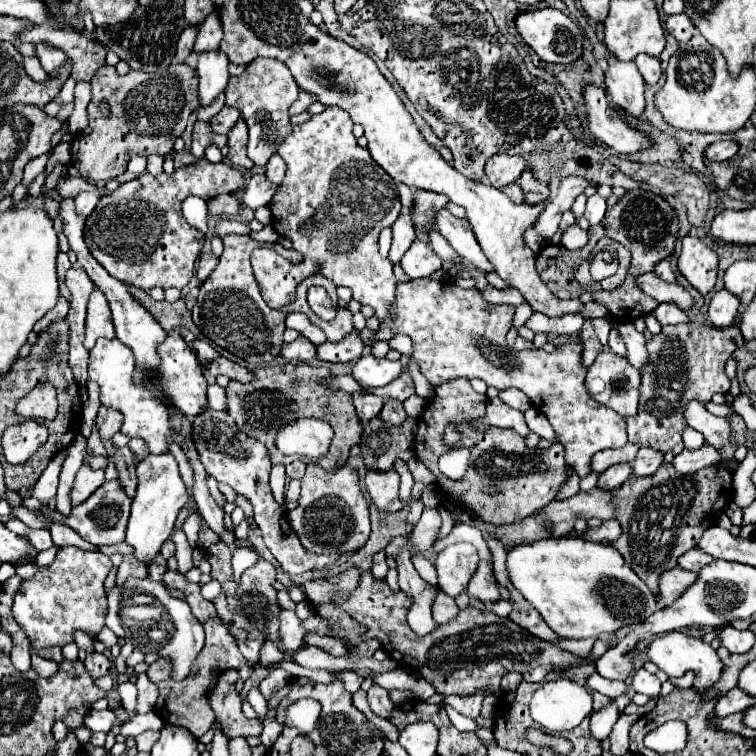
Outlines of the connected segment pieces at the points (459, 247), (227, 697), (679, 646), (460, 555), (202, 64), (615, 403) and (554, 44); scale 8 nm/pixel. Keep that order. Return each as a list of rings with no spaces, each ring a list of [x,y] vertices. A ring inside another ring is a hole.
[[[443,208],[441,212],[437,212],[435,224],[439,234],[453,246],[453,250],[461,258],[465,258],[471,266],[475,266],[481,272],[495,272],[491,262],[483,254],[483,248],[479,246],[467,218],[455,218],[449,210]]]
[[[225,670],[219,676],[219,684],[213,688],[211,692],[211,708],[215,710],[215,716],[221,722],[223,732],[229,738],[235,736],[259,736],[263,724],[259,720],[249,720],[243,716],[241,712],[241,696],[235,690],[235,682],[237,682],[239,674],[237,670]]]
[[[673,630],[673,632],[667,632],[663,636],[657,636],[653,640],[647,642],[645,646],[645,658],[655,662],[669,678],[679,678],[683,676],[687,670],[693,670],[695,672],[695,682],[693,686],[697,690],[707,690],[709,686],[713,686],[719,676],[721,676],[721,660],[717,656],[717,652],[711,648],[711,644],[705,644],[701,638],[693,638],[693,636],[687,636],[679,630]]]
[[[455,544],[437,554],[437,590],[455,598],[467,590],[467,584],[479,564],[477,550],[471,544]]]
[[[221,50],[205,52],[199,56],[199,102],[203,108],[213,104],[229,82],[229,58]]]
[[[603,350],[587,370],[585,388],[599,404],[611,406],[611,410],[615,410],[619,416],[629,418],[629,416],[635,416],[635,410],[639,408],[641,374],[625,358],[613,354],[611,350]]]
[[[537,8],[537,10],[527,10],[515,16],[515,30],[523,38],[523,42],[545,62],[561,62],[561,64],[571,64],[581,56],[581,46],[583,46],[583,34],[581,28],[565,16],[561,10],[555,8]]]

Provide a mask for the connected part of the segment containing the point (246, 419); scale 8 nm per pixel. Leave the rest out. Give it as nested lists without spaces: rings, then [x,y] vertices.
[[[273,364],[273,366],[255,368],[255,370],[251,370],[251,374],[253,374],[253,380],[247,384],[243,384],[239,380],[231,380],[227,384],[227,388],[225,388],[227,414],[231,414],[231,418],[235,418],[235,424],[239,426],[239,430],[243,430],[243,434],[247,434],[249,438],[255,438],[267,446],[273,464],[289,464],[291,462],[291,458],[283,456],[275,448],[275,438],[283,426],[291,424],[299,418],[325,420],[331,424],[331,428],[335,432],[329,452],[317,460],[317,464],[323,470],[331,472],[337,466],[347,462],[349,448],[353,444],[359,444],[363,426],[355,414],[351,394],[343,392],[343,390],[331,390],[321,384],[325,378],[333,376],[331,370],[327,370],[323,366],[313,368],[309,364]]]

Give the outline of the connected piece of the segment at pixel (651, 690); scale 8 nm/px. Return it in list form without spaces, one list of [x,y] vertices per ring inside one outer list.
[[[639,668],[631,678],[631,688],[639,694],[645,694],[645,696],[653,698],[653,696],[659,696],[661,682],[655,674],[649,674],[645,668]]]

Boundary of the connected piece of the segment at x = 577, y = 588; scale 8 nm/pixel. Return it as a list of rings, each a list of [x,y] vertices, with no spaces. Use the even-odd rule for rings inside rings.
[[[571,536],[563,538],[545,538],[535,540],[531,544],[517,544],[507,550],[507,574],[515,590],[523,594],[523,598],[533,604],[533,608],[543,616],[547,626],[561,638],[599,638],[601,632],[615,632],[627,624],[643,622],[651,612],[657,610],[655,596],[651,590],[639,580],[639,576],[625,564],[623,556],[607,544],[575,540]]]

